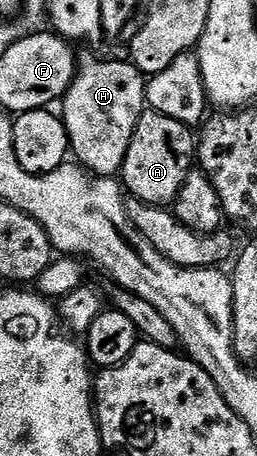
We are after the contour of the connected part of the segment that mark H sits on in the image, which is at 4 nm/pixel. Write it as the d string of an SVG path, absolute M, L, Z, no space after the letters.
M89 48L77 51L77 74L61 101L61 117L68 132L70 151L83 168L99 178L116 177L126 160L135 126L146 109L144 73L130 61L95 62Z

